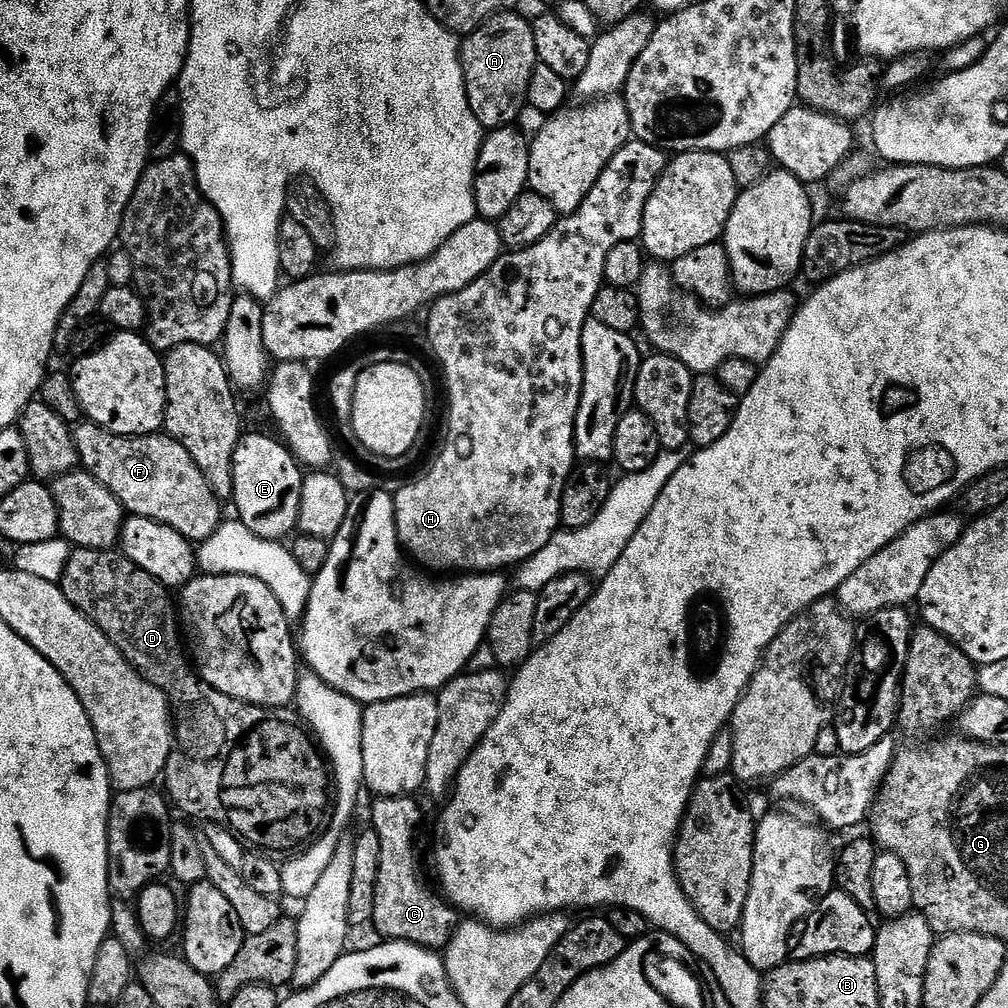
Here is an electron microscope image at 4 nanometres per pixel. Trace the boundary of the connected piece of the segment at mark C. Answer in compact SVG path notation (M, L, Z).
M385 796L377 799L372 808L371 831L380 839L380 857L370 919L385 941L444 950L458 927L458 912L435 891L432 893L420 877L420 852L416 849L416 839L420 836L424 816L414 801L412 796Z

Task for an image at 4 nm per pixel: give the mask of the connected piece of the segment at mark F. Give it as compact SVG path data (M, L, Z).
M91 422L81 423L74 435L83 471L102 482L118 498L125 513L157 520L193 542L208 540L219 530L222 501L206 482L202 470L198 470L194 458L171 436L116 436Z

